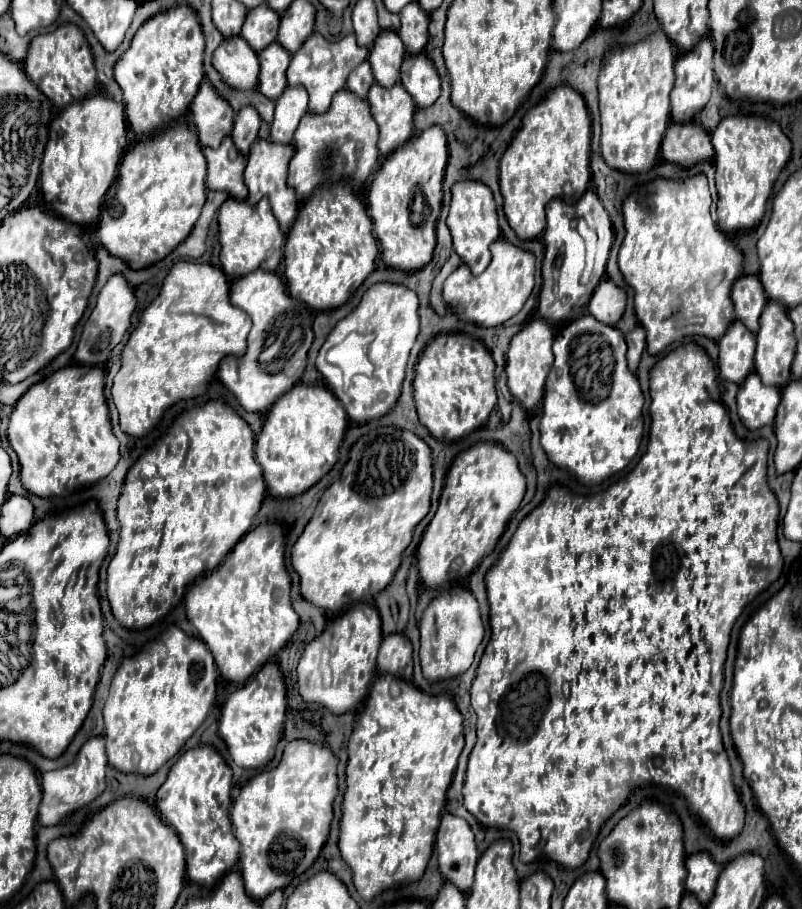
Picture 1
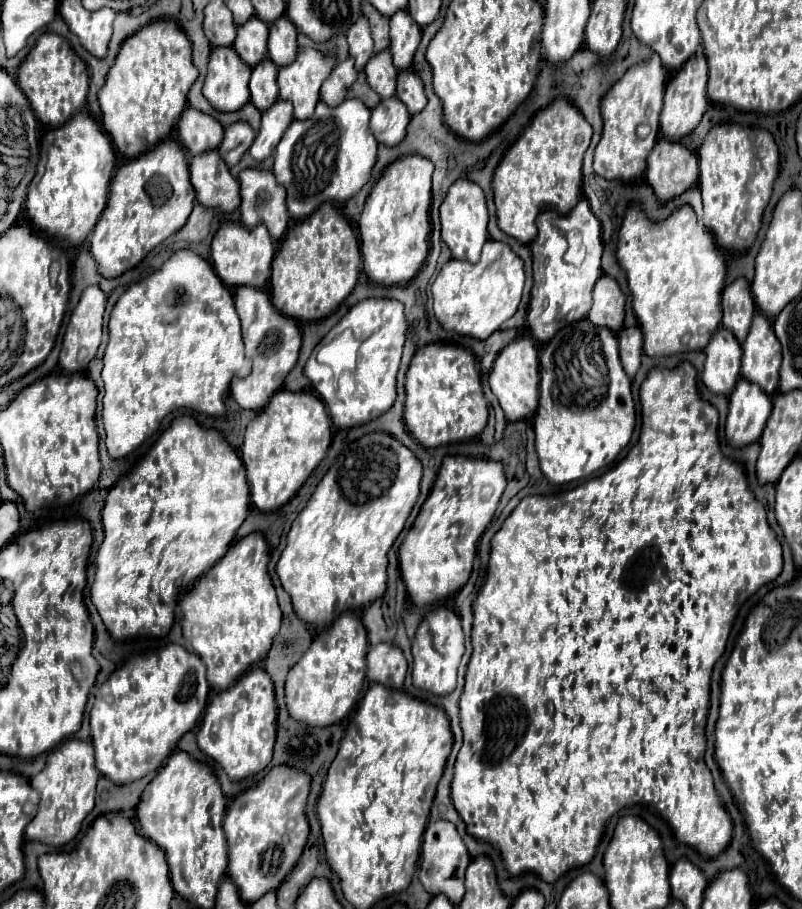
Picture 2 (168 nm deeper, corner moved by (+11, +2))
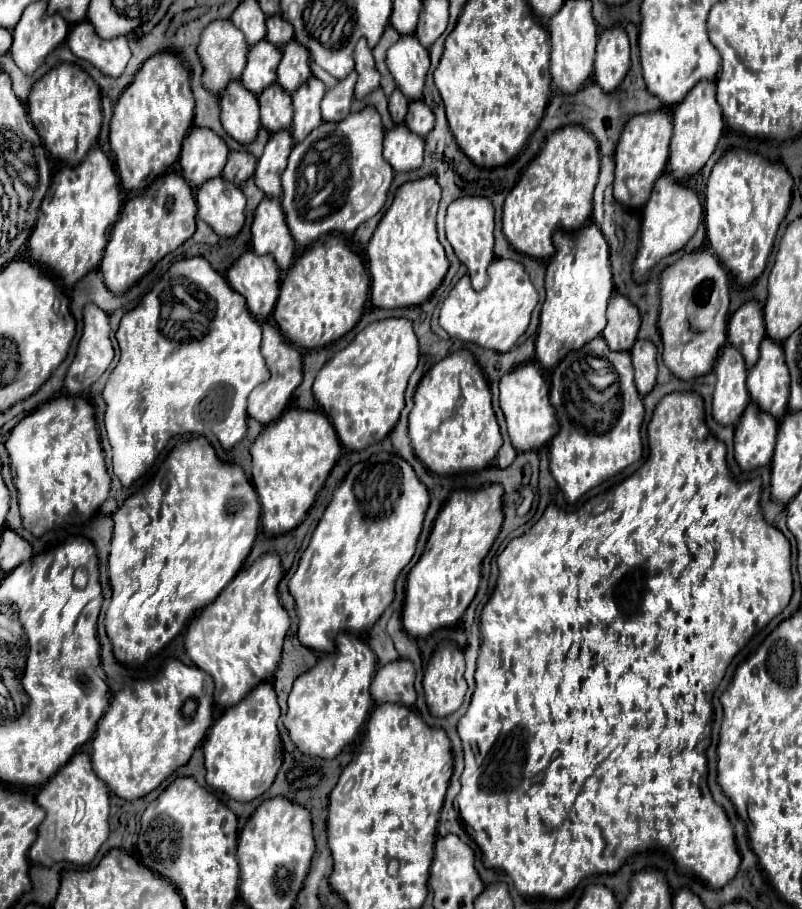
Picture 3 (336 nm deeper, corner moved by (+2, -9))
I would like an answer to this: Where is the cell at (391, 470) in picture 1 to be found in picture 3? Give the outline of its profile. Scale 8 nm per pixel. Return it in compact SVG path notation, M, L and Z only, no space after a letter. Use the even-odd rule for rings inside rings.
M388 452L388 454L374 454L370 456L366 462L358 462L350 468L350 472L346 474L346 478L338 484L338 488L334 490L334 496L330 500L330 504L326 506L312 538L310 538L310 544L306 548L306 552L302 554L300 562L298 562L298 570L294 572L294 576L290 578L288 582L288 590L290 594L294 596L296 600L296 612L298 612L298 620L300 620L300 626L298 626L298 638L304 646L316 650L316 652L334 652L334 640L338 636L338 632L362 632L362 630L368 630L374 626L374 622L384 614L384 610L392 604L394 600L394 582L396 582L396 576L400 574L400 570L410 562L410 558L414 556L414 550L416 550L416 542L418 542L418 536L422 532L422 522L424 522L424 516L426 516L426 510L428 510L428 490L424 488L424 484L420 484L416 472L412 472L412 466L398 454L394 452Z

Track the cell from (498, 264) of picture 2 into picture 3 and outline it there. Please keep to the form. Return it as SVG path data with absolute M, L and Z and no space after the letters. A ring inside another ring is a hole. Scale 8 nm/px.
M496 258L488 266L490 284L486 290L476 292L470 284L470 276L462 276L458 284L450 290L440 306L440 326L448 332L450 338L460 342L472 342L482 348L508 352L514 348L518 338L526 332L530 324L530 314L538 302L538 294L524 270L516 260Z

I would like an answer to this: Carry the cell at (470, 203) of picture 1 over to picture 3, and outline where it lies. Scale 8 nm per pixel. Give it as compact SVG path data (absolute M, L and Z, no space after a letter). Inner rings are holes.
M462 196L460 200L454 200L448 206L446 212L446 236L452 244L456 256L460 262L468 268L468 274L472 278L474 290L484 290L484 284L488 284L486 268L494 260L494 208L492 202L484 196Z

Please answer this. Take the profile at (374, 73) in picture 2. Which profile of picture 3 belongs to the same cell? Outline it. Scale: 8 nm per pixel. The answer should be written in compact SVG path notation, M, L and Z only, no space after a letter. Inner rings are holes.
M398 88L388 98L388 110L390 110L392 120L396 124L402 124L404 122L404 116L406 116L406 110L408 110L408 98Z

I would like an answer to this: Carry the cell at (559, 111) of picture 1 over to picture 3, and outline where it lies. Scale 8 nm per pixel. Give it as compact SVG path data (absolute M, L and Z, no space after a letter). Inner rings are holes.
M570 124L568 128L558 128L548 136L544 142L542 150L538 156L526 166L522 176L518 178L516 186L510 190L506 202L504 202L504 214L502 214L502 230L508 242L518 250L534 258L550 258L554 254L552 246L552 232L558 228L564 230L580 230L590 222L592 216L592 192L598 180L598 168L600 168L600 154L598 154L598 144L594 136L580 128L578 124Z

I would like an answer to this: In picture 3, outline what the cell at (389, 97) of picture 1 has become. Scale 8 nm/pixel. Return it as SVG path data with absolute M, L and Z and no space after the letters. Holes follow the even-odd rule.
M398 124L384 136L384 158L396 172L408 172L422 164L424 140L408 130L406 124Z

